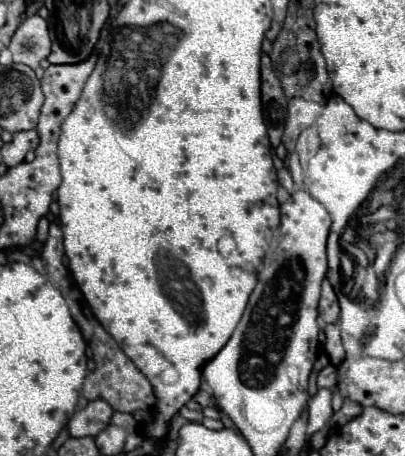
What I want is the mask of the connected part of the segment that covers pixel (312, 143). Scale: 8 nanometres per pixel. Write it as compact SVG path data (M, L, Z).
M310 126L310 128L306 128L306 130L300 134L300 138L298 138L298 142L296 142L296 152L298 152L300 162L302 162L304 168L306 168L308 160L318 152L320 146L322 146L322 140L320 140L320 136L318 136L318 128L316 128L316 126Z

